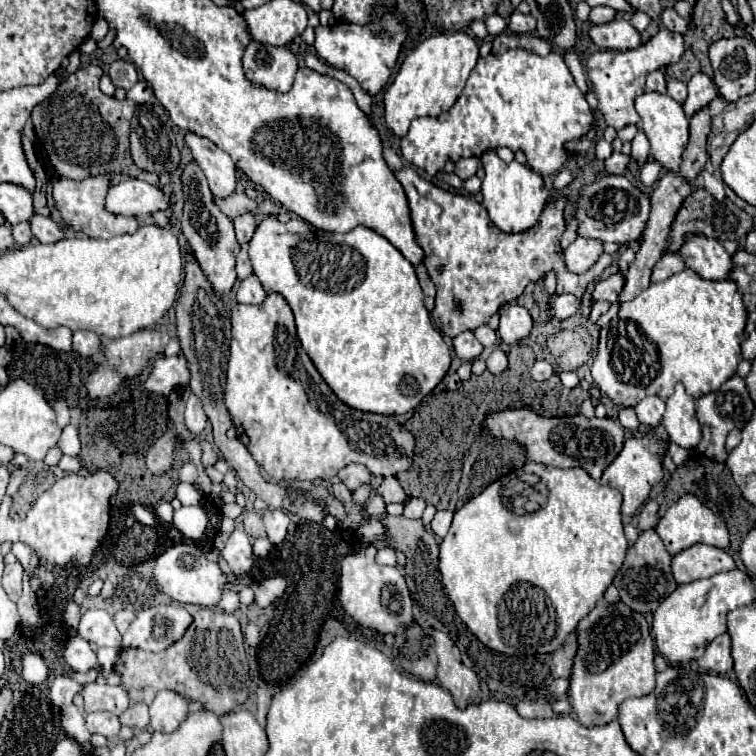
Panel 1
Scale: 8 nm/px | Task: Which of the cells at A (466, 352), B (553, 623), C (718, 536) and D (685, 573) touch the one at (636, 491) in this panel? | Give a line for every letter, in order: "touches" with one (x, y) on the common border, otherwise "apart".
A: apart
B: touches (619, 492)
C: apart
D: apart

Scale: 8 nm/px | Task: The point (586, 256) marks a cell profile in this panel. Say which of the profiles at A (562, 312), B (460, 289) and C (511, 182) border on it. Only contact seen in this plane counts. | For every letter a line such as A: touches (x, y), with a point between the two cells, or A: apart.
A: apart
B: touches (578, 273)
C: apart

